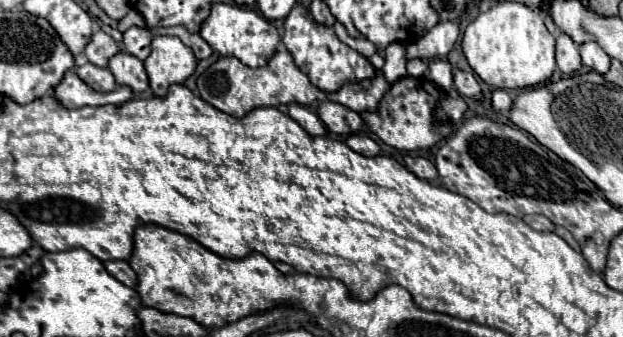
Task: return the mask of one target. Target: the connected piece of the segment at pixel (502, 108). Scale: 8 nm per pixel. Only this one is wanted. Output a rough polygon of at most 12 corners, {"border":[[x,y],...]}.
{"border":[[503,89],[491,93],[491,107],[503,115],[511,109],[511,95]]}

